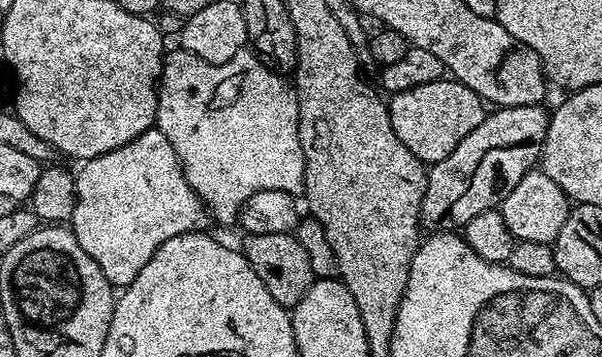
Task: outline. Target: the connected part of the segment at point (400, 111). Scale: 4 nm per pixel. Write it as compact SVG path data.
M442 78L435 82L427 82L423 86L415 86L411 90L392 93L388 97L389 117L395 134L399 134L399 142L415 154L426 166L438 164L479 122L487 115L486 101L482 100L475 90L452 78Z

